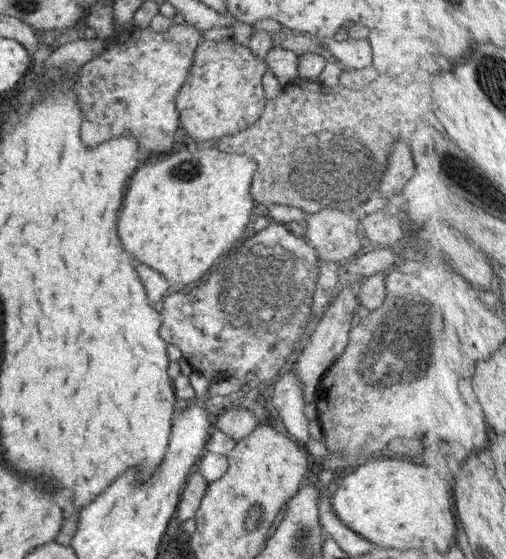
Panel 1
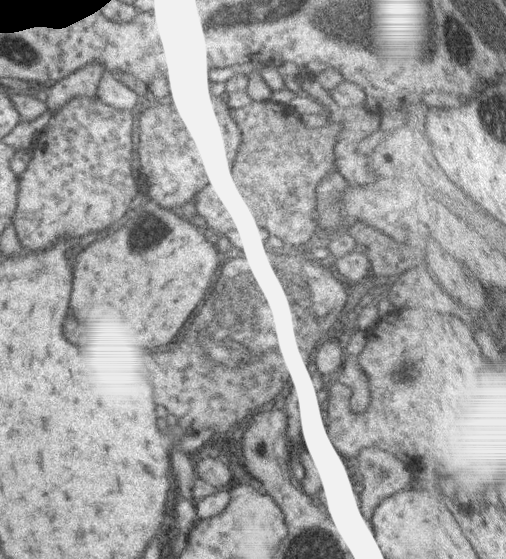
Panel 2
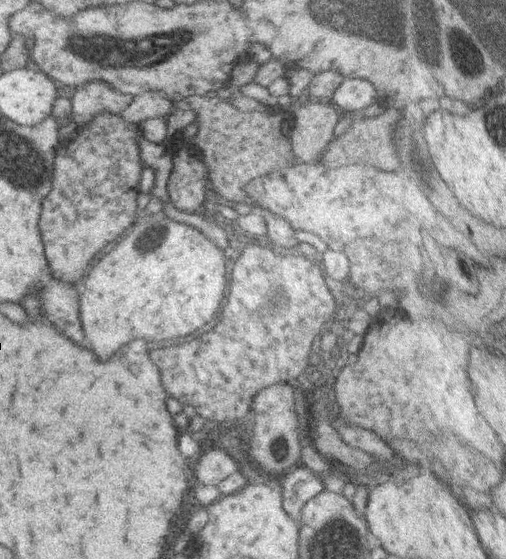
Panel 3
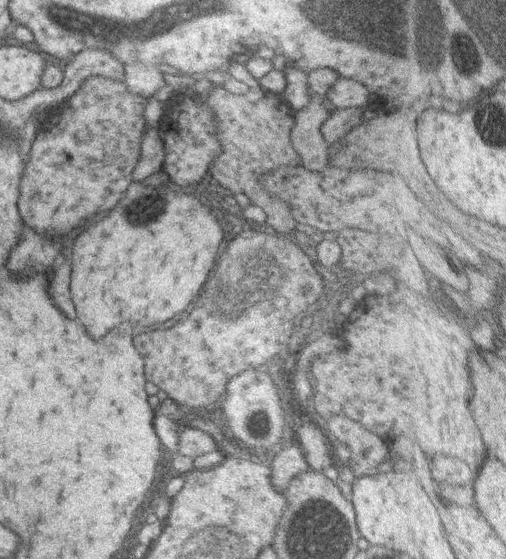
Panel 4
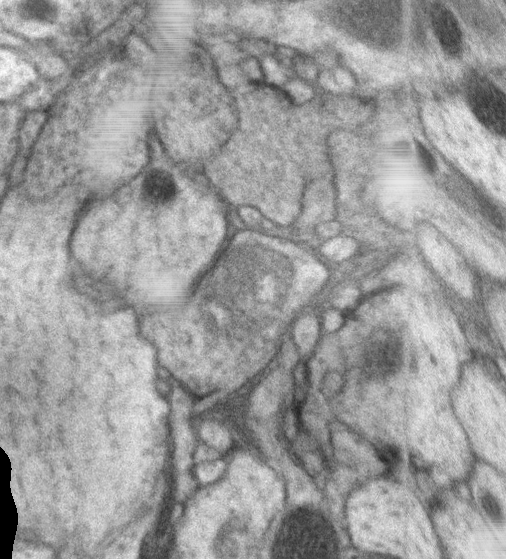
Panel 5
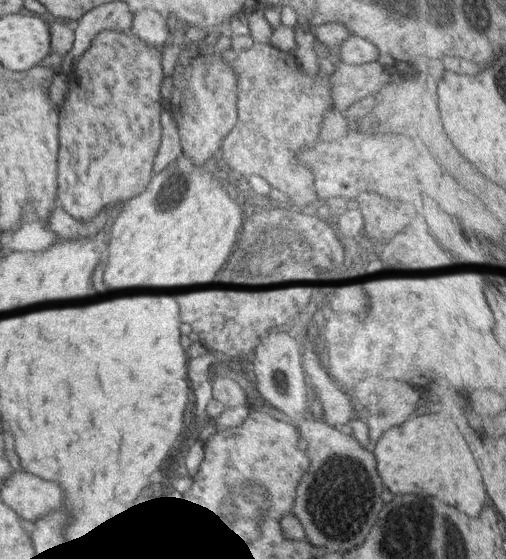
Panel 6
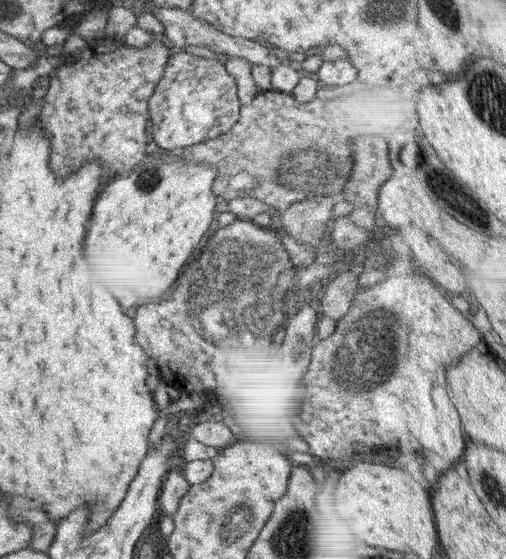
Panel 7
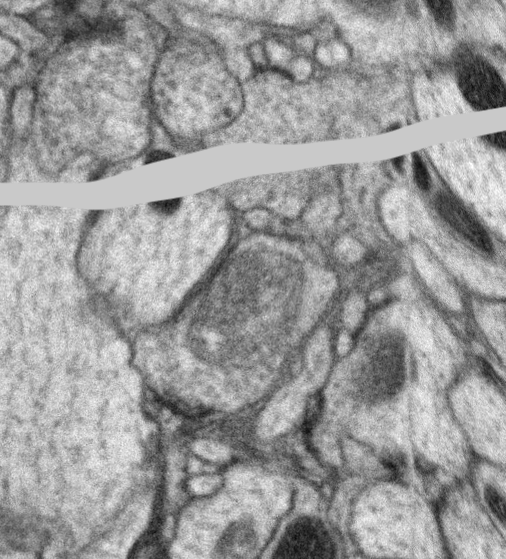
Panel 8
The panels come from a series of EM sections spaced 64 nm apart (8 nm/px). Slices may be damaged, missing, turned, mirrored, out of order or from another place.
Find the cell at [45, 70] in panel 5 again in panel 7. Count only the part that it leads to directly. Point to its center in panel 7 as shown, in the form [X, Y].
[19, 56]

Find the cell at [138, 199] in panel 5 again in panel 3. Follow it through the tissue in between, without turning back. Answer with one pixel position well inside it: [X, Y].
[163, 279]

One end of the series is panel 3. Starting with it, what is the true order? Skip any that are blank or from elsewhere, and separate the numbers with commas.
3, 4, 6, 2, 5, 8, 7, 1

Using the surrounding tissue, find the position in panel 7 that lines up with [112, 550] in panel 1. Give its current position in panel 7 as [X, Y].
[89, 558]

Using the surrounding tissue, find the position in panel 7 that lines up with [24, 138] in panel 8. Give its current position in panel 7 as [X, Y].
[29, 164]

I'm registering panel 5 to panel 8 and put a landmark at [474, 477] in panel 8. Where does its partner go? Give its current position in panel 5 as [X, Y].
[468, 476]

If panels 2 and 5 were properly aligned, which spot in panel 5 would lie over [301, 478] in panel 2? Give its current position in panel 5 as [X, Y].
[298, 451]

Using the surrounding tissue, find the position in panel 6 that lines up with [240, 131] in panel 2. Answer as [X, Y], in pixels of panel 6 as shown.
[242, 73]

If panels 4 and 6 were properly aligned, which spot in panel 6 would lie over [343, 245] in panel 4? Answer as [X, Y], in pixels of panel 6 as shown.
[360, 217]

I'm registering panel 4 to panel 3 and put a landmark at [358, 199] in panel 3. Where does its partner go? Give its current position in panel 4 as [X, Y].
[350, 197]

